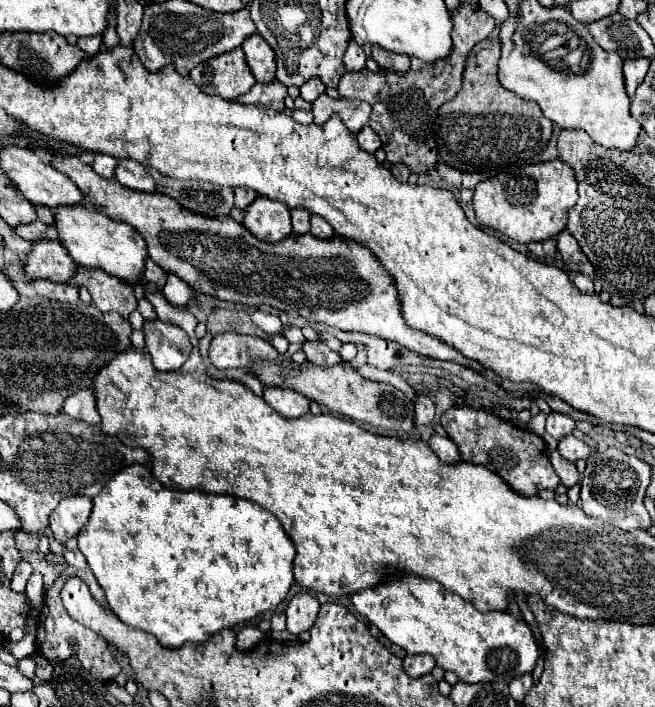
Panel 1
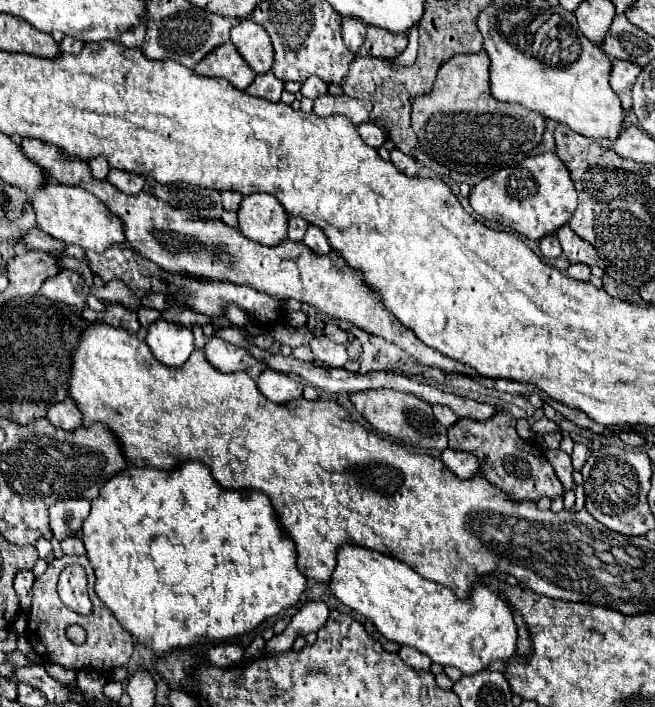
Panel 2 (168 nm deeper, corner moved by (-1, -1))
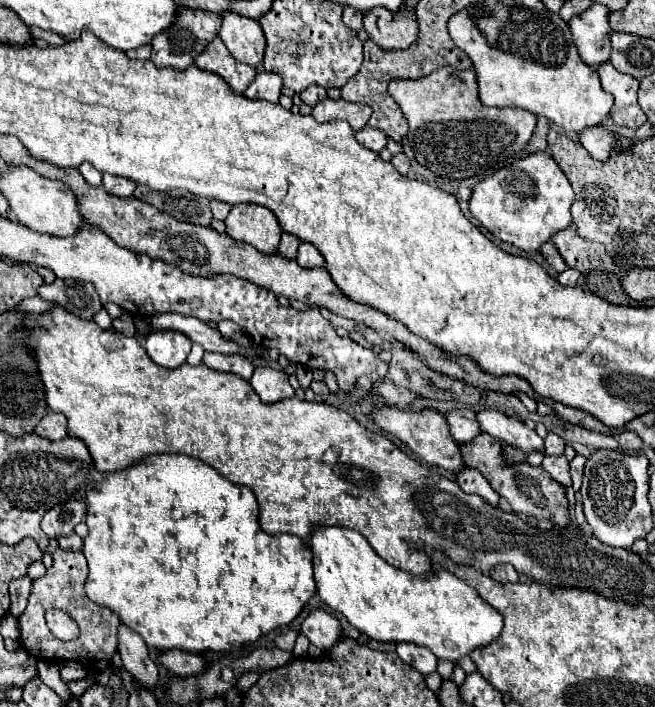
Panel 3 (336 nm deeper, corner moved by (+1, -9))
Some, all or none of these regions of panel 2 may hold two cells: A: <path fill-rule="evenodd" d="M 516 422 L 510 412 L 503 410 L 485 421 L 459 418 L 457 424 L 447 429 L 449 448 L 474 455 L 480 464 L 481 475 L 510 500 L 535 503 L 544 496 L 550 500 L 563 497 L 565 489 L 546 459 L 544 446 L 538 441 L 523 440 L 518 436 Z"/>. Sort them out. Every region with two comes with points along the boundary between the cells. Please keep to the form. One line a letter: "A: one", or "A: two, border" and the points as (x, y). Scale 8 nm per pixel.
A: one

